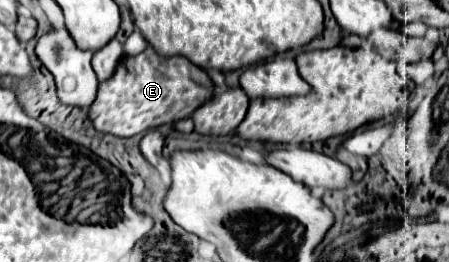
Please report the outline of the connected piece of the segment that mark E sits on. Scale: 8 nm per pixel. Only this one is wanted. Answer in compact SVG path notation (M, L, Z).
M147 46L137 56L123 56L113 76L99 82L97 98L89 108L89 118L99 132L129 138L189 116L211 98L213 88L215 86L203 68L183 56L159 56L151 46Z

